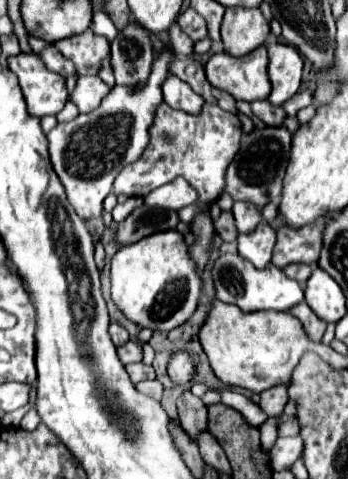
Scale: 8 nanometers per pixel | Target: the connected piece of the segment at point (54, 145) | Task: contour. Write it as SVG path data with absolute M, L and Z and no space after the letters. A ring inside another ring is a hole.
M169 40L163 44L163 50L157 52L149 78L141 88L113 86L111 92L103 98L101 106L89 114L79 114L75 120L57 124L47 134L49 140L49 158L55 174L59 176L69 204L75 212L89 220L97 218L103 212L103 200L111 192L115 176L121 172L125 164L135 162L149 144L149 126L153 124L153 116L157 106L163 102L161 84L171 74L169 66L175 58L175 52ZM115 150L115 162L113 162Z

